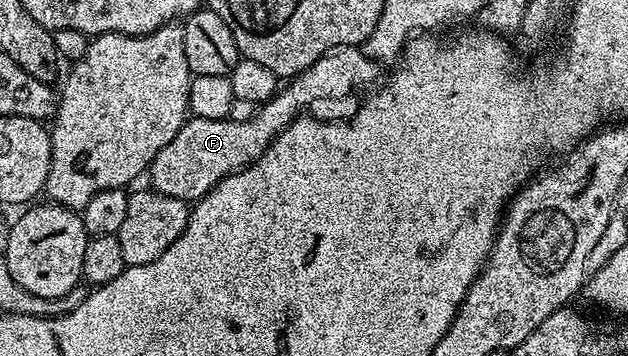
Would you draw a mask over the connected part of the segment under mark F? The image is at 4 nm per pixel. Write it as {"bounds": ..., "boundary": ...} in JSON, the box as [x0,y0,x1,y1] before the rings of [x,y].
{"bounds":[146,46,377,204],"boundary":[[[340,46],[336,50],[324,54],[310,68],[297,74],[287,84],[277,89],[275,96],[259,107],[257,114],[235,122],[229,116],[222,120],[206,120],[189,117],[184,127],[154,156],[146,171],[151,189],[160,194],[174,196],[174,200],[182,200],[195,204],[216,187],[221,180],[236,174],[246,166],[252,165],[266,152],[266,148],[295,118],[305,113],[307,106],[320,102],[323,98],[344,98],[363,86],[371,87],[377,81],[377,63],[372,62],[362,52],[360,46]]]}

